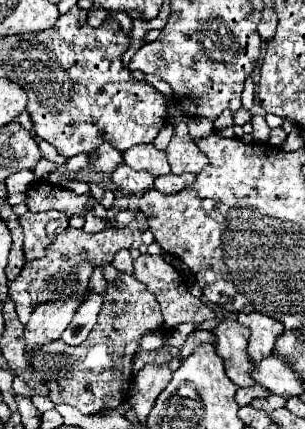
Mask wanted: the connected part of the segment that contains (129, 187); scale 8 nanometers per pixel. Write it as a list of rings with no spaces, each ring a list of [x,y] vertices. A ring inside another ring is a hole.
[[[125,164],[113,172],[113,182],[125,194],[143,194],[143,190],[153,188],[153,180],[155,180],[155,176],[151,176],[149,172],[145,172],[145,170],[137,172],[133,168],[127,168]]]

